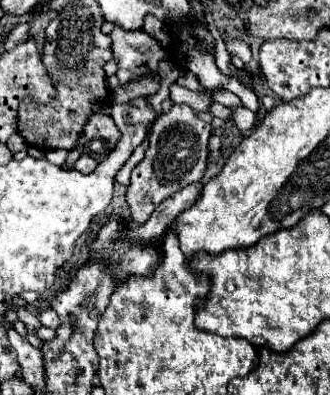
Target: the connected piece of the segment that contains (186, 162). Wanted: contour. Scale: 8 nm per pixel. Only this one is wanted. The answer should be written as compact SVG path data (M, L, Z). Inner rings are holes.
M173 105L171 111L161 113L147 135L149 147L145 157L131 171L131 185L127 189L127 203L131 207L131 217L135 223L143 225L155 207L171 197L175 191L189 183L203 179L207 169L207 141L211 137L211 125L197 117L197 113L187 105Z

